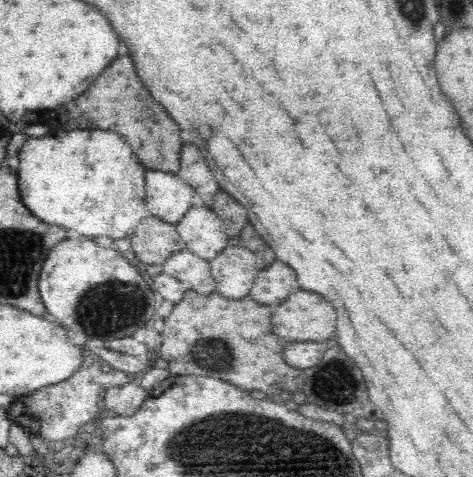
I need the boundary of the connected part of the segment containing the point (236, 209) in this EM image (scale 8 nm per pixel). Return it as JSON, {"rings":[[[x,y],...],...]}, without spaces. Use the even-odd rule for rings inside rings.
{"rings":[[[224,190],[216,195],[212,209],[223,220],[230,237],[240,236],[244,226],[249,223],[247,210]]]}

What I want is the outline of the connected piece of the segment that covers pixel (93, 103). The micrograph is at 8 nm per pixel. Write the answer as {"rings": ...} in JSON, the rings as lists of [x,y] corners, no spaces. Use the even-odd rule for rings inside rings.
{"rings":[[[130,56],[116,58],[98,76],[96,84],[92,84],[78,100],[72,100],[72,104],[68,104],[68,114],[64,116],[64,120],[64,124],[70,126],[66,130],[102,128],[118,132],[130,144],[130,148],[136,152],[147,170],[175,174],[179,171],[182,152],[180,128],[144,88],[144,84],[136,76],[136,68]]]}

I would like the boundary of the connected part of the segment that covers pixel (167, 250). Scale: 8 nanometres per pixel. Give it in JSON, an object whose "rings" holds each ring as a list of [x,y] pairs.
{"rings":[[[150,214],[128,237],[136,256],[144,264],[163,264],[186,246],[175,225]]]}

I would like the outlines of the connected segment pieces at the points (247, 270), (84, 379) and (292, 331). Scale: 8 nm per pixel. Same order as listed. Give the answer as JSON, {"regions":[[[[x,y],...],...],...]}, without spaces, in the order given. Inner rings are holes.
{"regions":[[[[227,245],[209,261],[215,291],[227,299],[240,300],[254,286],[258,268],[255,254],[242,245]]],[[[89,352],[83,362],[77,372],[63,383],[40,388],[16,400],[10,407],[13,422],[22,426],[28,435],[40,435],[54,443],[71,444],[70,440],[81,426],[92,424],[92,420],[98,416],[101,400],[107,390],[114,385],[126,386],[133,381],[131,376],[118,369],[112,368],[107,374],[102,372],[104,362]]],[[[294,290],[274,312],[272,326],[274,326],[272,328],[274,334],[288,338],[288,340],[284,340],[286,343],[293,341],[327,341],[334,334],[334,328],[336,328],[336,312],[334,312],[332,304],[328,300],[324,300],[319,294]]]]}

